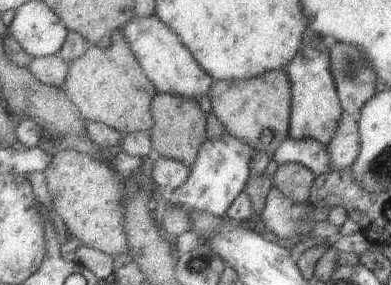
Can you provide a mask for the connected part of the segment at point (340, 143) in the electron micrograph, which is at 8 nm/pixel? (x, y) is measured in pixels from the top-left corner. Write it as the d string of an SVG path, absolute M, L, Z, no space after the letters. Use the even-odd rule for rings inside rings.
M344 114L331 142L325 145L329 152L331 171L341 170L353 164L359 154L359 132L355 118Z

